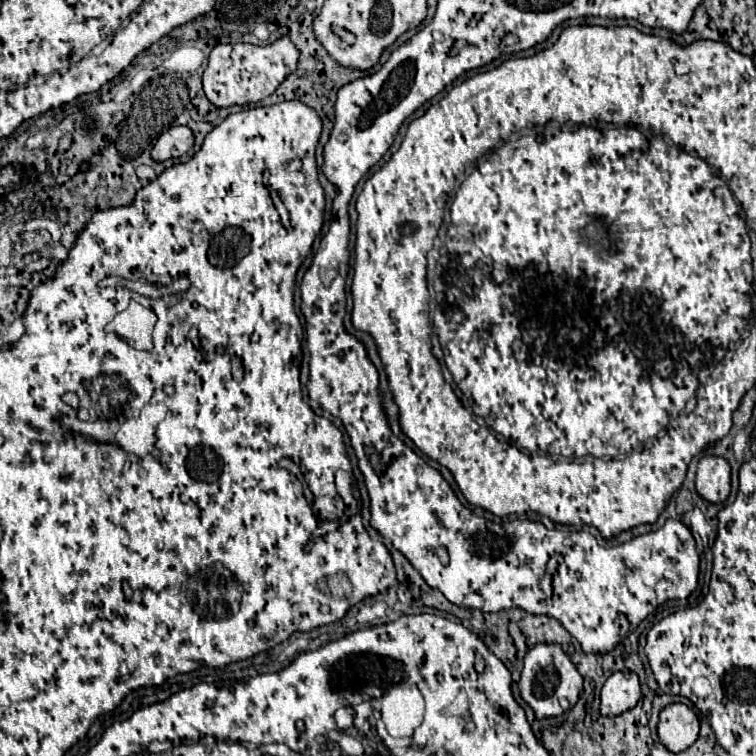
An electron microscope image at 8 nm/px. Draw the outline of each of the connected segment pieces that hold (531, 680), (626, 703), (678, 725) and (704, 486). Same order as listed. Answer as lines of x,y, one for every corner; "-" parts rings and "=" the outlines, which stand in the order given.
535,645
523,661
523,671
519,679
519,693
523,701
535,711
537,719
543,717
557,717
563,713
559,707
559,697
565,697
571,705
577,703
579,693
583,691
583,677
571,663
571,659
559,649
559,645
=
617,671
605,681
601,689
601,715
607,717
621,715
633,709
639,699
641,699
639,677
631,671
=
671,703
659,713
657,733
669,751
681,753
695,743
699,735
699,719
687,705
=
717,455
701,457
695,481
697,493
711,503
723,503
731,491
729,477
731,477
731,467
723,457

